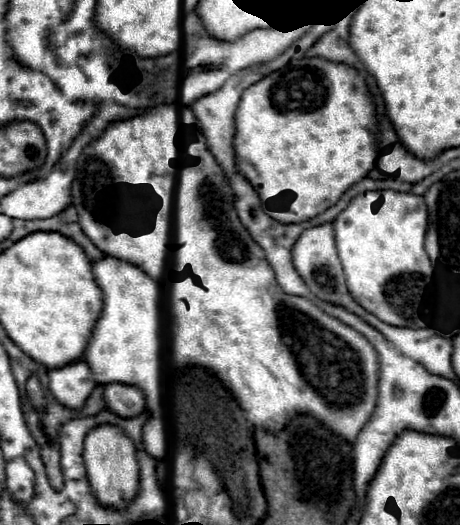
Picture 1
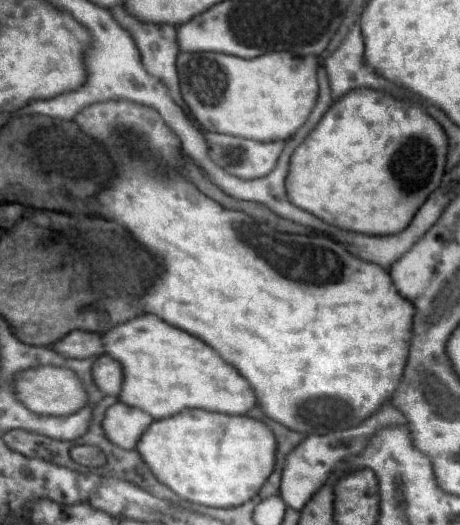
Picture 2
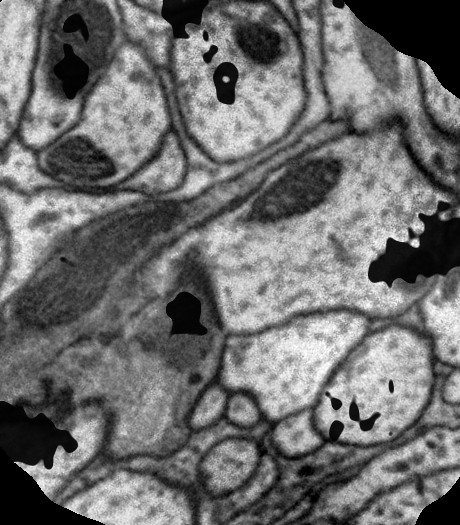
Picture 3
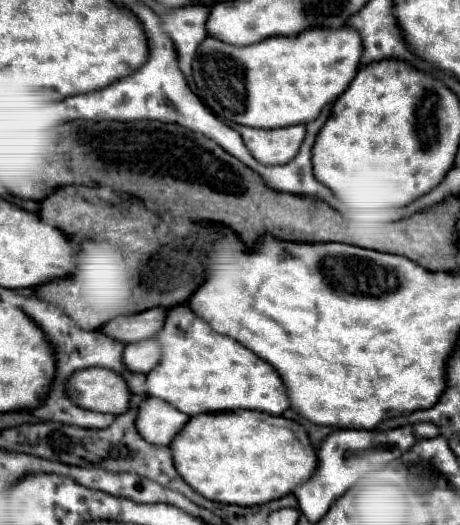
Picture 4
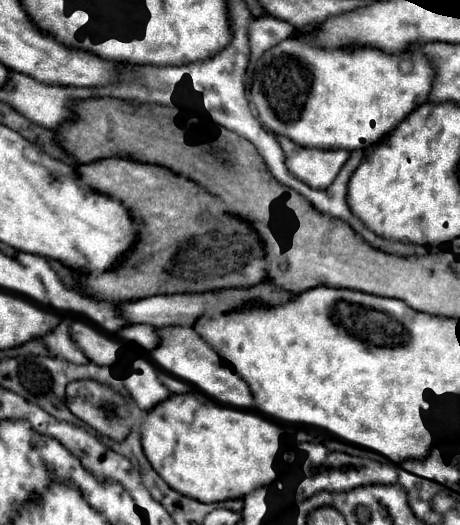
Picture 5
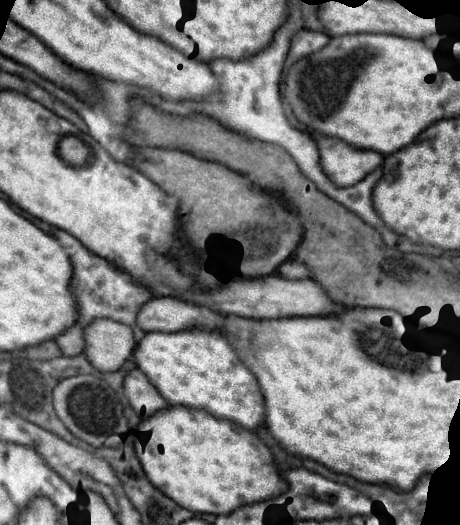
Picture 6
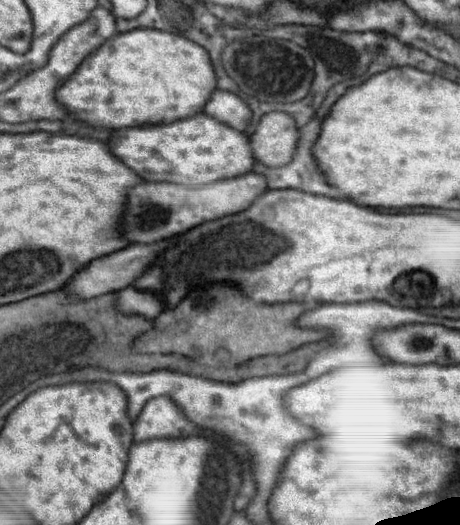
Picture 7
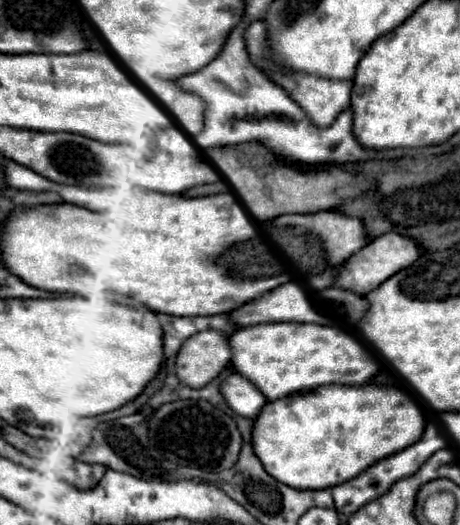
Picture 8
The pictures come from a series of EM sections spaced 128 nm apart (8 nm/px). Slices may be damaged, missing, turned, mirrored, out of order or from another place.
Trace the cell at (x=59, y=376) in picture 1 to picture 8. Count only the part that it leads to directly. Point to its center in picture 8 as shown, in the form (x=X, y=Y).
(x=242, y=396)

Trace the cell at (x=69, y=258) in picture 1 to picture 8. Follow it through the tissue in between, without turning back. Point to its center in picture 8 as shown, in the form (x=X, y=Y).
(x=322, y=439)

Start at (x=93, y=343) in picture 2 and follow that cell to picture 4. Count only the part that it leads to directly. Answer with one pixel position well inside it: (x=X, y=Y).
(x=130, y=329)

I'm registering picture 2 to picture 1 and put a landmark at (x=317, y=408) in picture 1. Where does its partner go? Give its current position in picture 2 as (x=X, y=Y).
(x=86, y=156)

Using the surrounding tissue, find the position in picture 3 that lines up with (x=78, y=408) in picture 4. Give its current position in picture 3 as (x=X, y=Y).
(x=246, y=472)

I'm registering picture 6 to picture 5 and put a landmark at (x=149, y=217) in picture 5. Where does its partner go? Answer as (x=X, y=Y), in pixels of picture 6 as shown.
(x=159, y=201)

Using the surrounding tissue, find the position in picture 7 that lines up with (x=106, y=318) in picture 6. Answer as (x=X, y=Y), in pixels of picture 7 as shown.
(x=312, y=155)

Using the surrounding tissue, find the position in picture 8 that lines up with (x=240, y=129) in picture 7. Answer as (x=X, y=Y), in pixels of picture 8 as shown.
(x=218, y=378)

